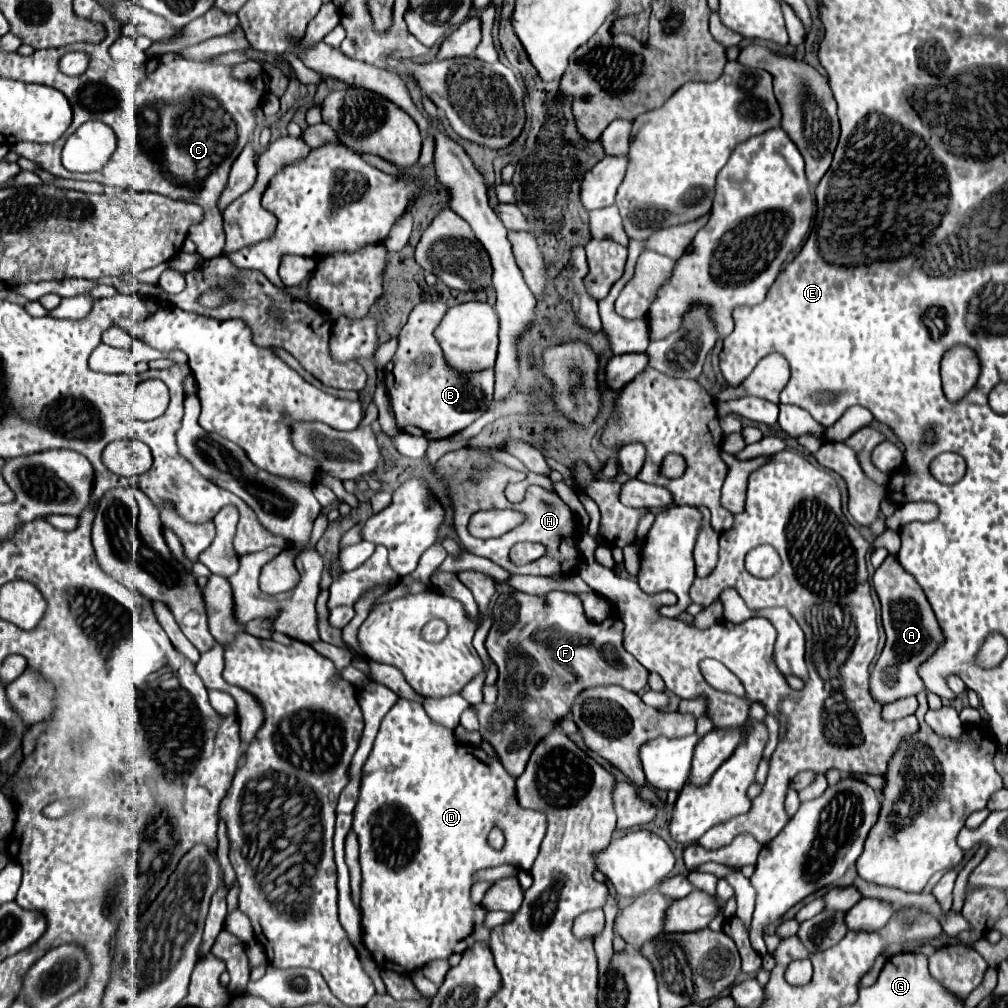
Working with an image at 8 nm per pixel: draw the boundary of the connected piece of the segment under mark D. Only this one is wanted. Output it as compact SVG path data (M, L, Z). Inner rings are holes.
M398 699L392 711L384 717L374 749L362 768L359 798L352 822L352 830L360 841L362 941L368 945L368 951L372 951L380 969L410 973L434 959L462 955L472 945L460 945L460 941L472 937L480 925L482 943L490 947L492 929L484 923L488 909L470 899L474 875L480 869L502 863L512 863L518 869L530 871L546 833L544 815L540 815L540 811L522 809L516 803L516 797L514 801L512 797L514 777L506 773L500 761L480 751L480 747L456 743L454 733L432 723L420 703L416 705L414 701ZM494 825L504 829L502 851L488 845L487 833ZM394 835L398 835L398 845L390 843L390 837Z

